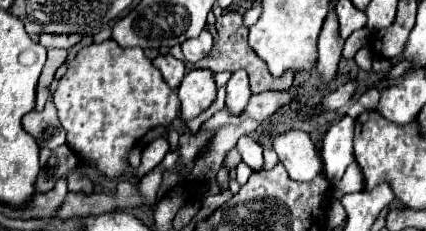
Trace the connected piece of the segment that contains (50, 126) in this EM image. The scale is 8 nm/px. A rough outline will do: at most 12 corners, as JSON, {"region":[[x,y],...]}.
{"region":[[51,101],[43,111],[23,117],[23,129],[39,147],[55,149],[65,143]]}

